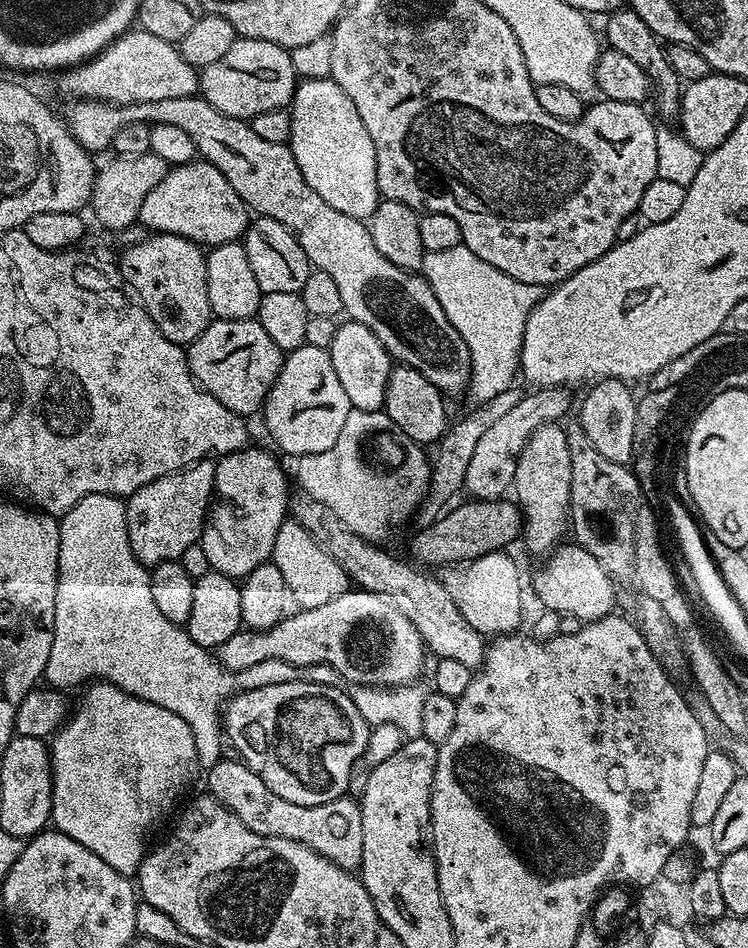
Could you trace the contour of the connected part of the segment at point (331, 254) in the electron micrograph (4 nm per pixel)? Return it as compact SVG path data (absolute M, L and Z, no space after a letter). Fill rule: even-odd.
M199 94L186 98L162 98L162 102L110 104L106 100L73 99L69 104L72 105L68 108L68 116L66 115L68 129L77 142L93 154L99 154L103 148L111 149L114 134L131 124L165 124L186 130L186 134L194 138L197 153L218 170L222 170L222 174L226 174L226 182L238 190L238 198L242 198L256 216L269 216L286 225L294 238L298 238L298 246L302 246L309 265L315 271L330 274L330 278L338 285L347 319L356 320L369 328L378 342L382 342L393 361L418 370L418 374L426 374L426 378L430 378L430 382L434 382L434 386L441 392L463 393L467 389L472 375L472 359L468 347L466 342L462 342L458 330L450 326L450 318L446 318L446 310L438 306L438 298L434 298L434 290L428 281L415 271L394 266L394 262L378 254L365 221L350 218L350 214L334 210L330 202L322 202L321 196L310 190L306 178L302 178L302 170L298 170L298 162L294 162L294 154L288 144L264 141L258 134L254 134L249 121L222 114L222 110L214 110L214 106L210 106L210 102L206 102Z

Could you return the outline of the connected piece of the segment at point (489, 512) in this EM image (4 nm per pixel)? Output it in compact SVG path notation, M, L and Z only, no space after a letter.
M472 498L467 502L469 504L460 504L457 508L455 505L441 521L434 523L428 529L419 529L416 532L417 536L412 542L412 552L421 565L456 566L491 552L507 549L509 547L507 544L514 543L516 539L517 543L521 539L524 517L519 504L508 498L499 500Z

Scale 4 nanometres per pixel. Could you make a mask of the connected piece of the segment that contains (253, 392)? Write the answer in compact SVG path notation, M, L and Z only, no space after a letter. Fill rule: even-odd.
M213 319L204 333L187 345L186 355L192 377L196 379L203 391L209 392L226 410L235 416L251 418L264 406L265 398L270 394L278 378L280 368L284 365L285 353L262 330L260 321L217 320Z

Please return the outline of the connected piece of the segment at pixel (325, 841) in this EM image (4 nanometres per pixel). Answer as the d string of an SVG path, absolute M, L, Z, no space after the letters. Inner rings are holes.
M220 758L208 772L207 791L220 804L224 804L235 816L242 818L250 830L263 836L281 836L297 840L306 845L310 850L322 854L339 868L355 873L362 862L362 814L359 803L351 800L351 795L339 796L318 806L298 806L294 802L286 802L286 798L278 798L262 778L254 774L248 765L239 759L224 760Z

